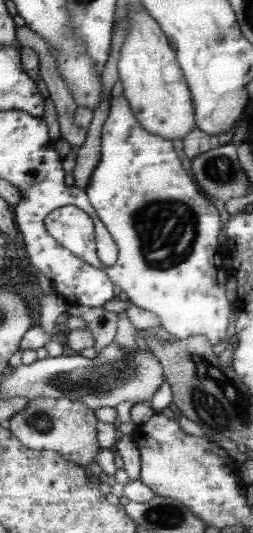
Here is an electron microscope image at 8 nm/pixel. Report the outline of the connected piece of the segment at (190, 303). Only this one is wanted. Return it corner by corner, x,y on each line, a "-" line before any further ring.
124,96
114,98
110,102
110,112
102,128
100,162
94,168
94,174
84,190
92,208
96,208
100,222
108,228
112,240
118,246
118,260
110,268
98,262
100,258
96,252
94,222
84,210
76,206
64,206
50,212
44,218
46,230
76,258
88,262
90,266
96,266
98,270
104,270
112,284
116,284
116,288
126,294
132,306
144,312
154,312
166,334
172,334
176,340
186,340
190,336
206,336
208,344
214,348
226,336
226,324
230,314
230,304
224,296
224,284
228,276
226,268
222,268
222,262
218,260
218,212
212,204
208,204
206,198
200,196
196,184
192,186
190,176
184,172
178,154
174,152
176,148
172,148
172,144
166,138
150,134
142,128

